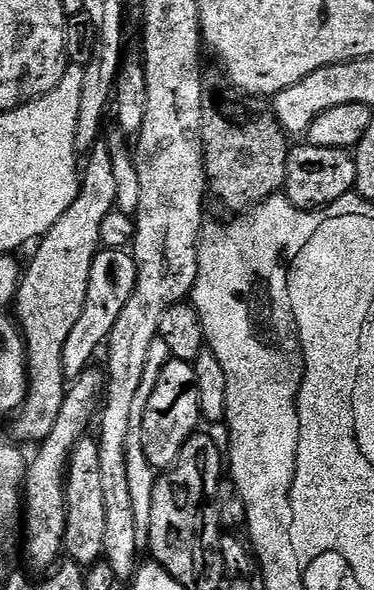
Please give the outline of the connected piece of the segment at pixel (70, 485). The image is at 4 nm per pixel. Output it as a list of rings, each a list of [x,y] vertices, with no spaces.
[[[82,438],[74,446],[68,459],[64,477],[66,498],[66,534],[63,555],[73,564],[87,566],[104,554],[106,538],[106,510],[102,491],[102,462],[100,446],[95,439]]]

